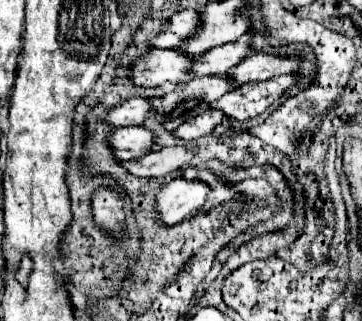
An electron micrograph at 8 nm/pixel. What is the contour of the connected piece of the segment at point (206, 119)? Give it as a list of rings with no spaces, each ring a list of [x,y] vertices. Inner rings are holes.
[[[206,110],[204,114],[200,116],[194,116],[190,118],[186,124],[182,124],[178,130],[176,130],[176,136],[180,136],[182,140],[186,142],[194,142],[202,136],[208,136],[218,124],[222,124],[222,120],[226,118],[226,114],[218,112],[218,110]]]

